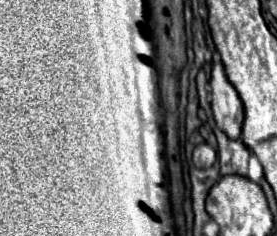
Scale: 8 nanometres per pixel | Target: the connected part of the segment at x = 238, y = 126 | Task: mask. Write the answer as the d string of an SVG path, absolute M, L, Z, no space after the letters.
M214 61L212 63L212 75L210 75L210 85L212 85L212 113L218 123L218 127L230 137L238 139L242 133L242 121L244 121L244 109L242 109L242 99L238 97L238 91L234 85L228 81L226 71L222 63Z

